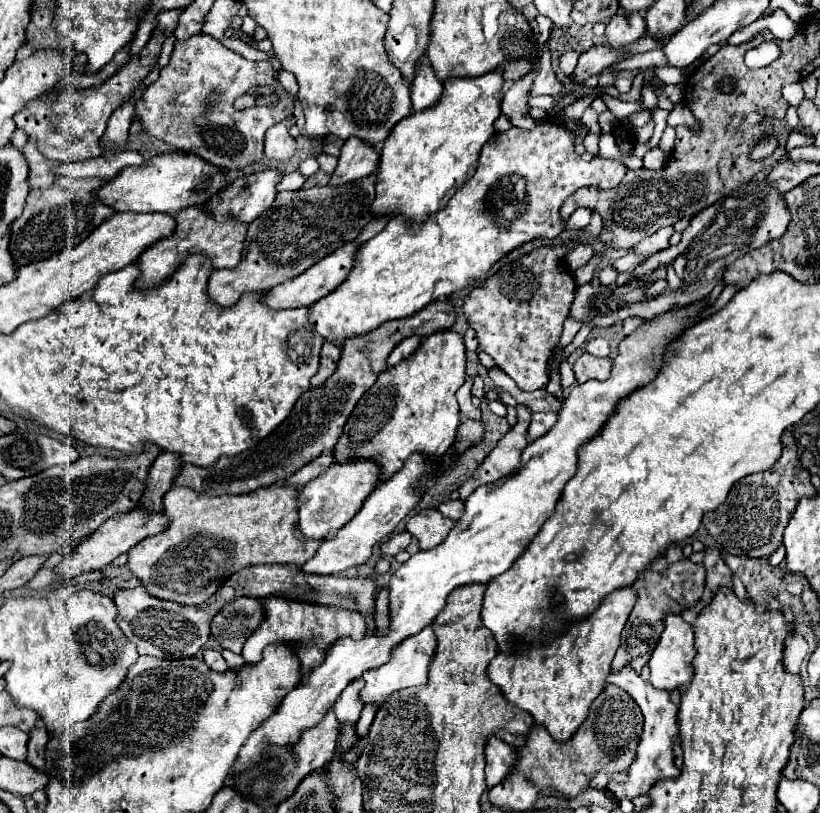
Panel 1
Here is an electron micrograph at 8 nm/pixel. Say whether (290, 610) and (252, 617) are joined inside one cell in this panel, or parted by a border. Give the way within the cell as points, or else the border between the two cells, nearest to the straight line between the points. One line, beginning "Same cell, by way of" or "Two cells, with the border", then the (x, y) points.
Two cells, with the border (244, 645), (257, 632), (262, 621), (265, 621), (265, 606), (263, 606), (262, 600)

